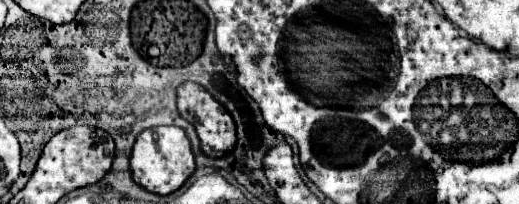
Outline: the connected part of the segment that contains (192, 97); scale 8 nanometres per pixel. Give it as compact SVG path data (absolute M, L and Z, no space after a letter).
M196 82L180 84L176 94L178 94L178 112L184 120L194 124L198 138L202 142L202 152L214 158L230 152L236 144L236 126L228 110L224 110L224 106L220 106L220 102L216 102L216 98L208 90L202 90L202 86Z

